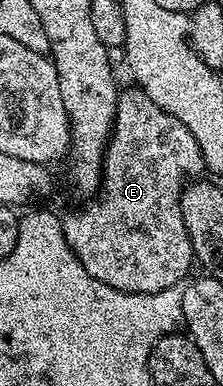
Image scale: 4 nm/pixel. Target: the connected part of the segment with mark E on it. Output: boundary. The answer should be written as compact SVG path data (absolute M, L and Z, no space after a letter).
M122 90L117 96L117 116L113 118L113 130L105 145L99 190L82 207L62 214L60 220L67 245L75 257L79 257L87 273L120 291L157 293L180 284L189 266L194 266L191 237L181 216L181 192L190 180L206 170L206 166L195 137L191 137L191 129L187 129L179 117L159 109L144 91L132 90Z

